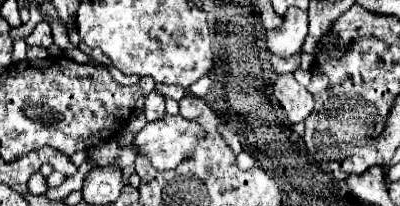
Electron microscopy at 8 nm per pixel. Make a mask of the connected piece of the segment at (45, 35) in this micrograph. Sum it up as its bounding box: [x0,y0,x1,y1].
[25,22,53,48]

